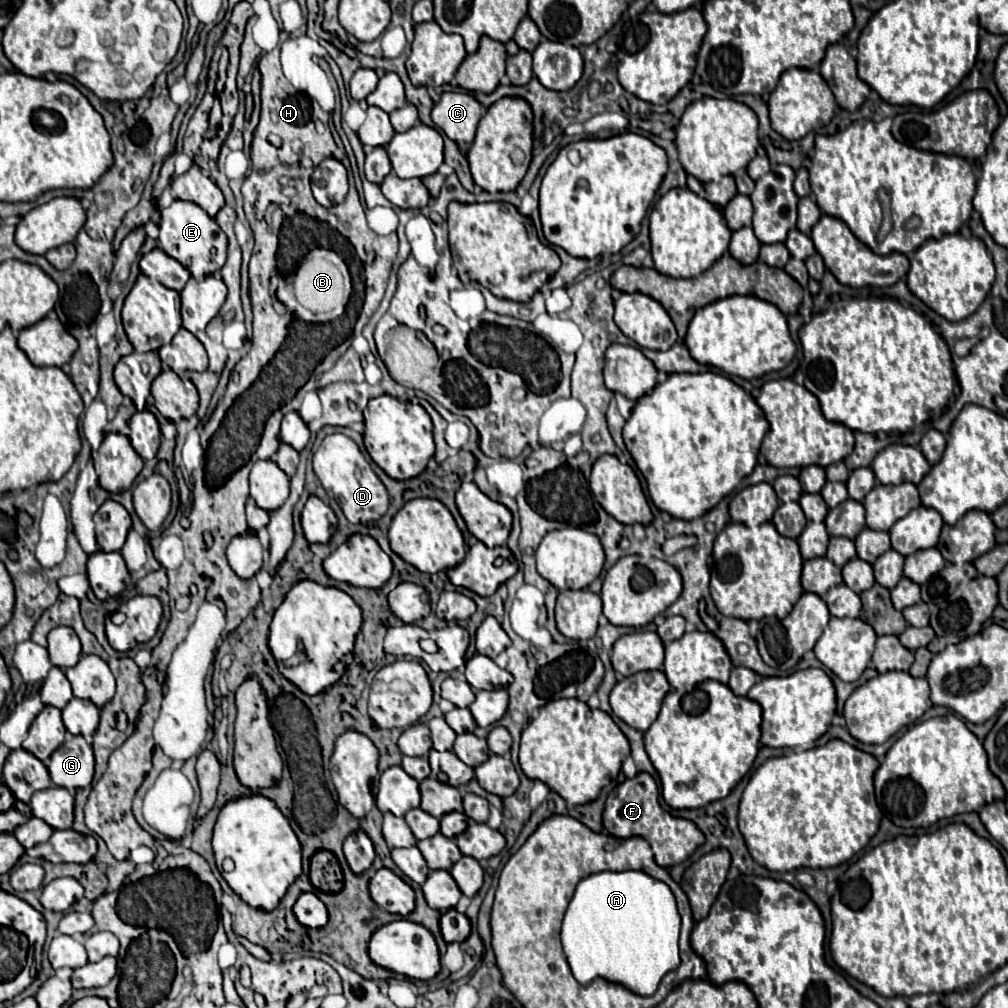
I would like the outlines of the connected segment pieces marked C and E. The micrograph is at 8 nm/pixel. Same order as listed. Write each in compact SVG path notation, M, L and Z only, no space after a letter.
M446 91L432 107L432 121L456 143L472 143L482 119L482 105L470 93Z
M172 201L170 207L160 211L160 237L158 247L164 249L170 257L176 257L182 265L188 265L188 271L194 279L200 279L204 275L212 275L214 271L222 269L226 263L228 253L228 237L218 227L218 223L200 209L200 205L192 205L192 201Z

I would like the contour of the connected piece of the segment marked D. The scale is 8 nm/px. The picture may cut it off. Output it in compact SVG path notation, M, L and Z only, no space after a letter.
M326 435L320 443L318 451L314 453L314 473L322 487L338 501L340 509L344 511L350 523L370 523L380 519L388 511L388 493L378 475L372 471L370 463L360 453L358 445L342 435Z

